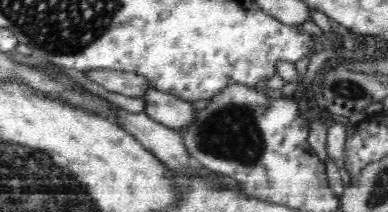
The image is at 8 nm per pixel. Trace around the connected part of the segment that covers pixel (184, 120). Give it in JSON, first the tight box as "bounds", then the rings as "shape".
{"bounds":[141,87,198,130],"shape":[[[150,87],[141,96],[145,100],[144,113],[152,120],[168,128],[182,130],[194,122],[198,110],[190,101],[172,96],[172,94]]]}

